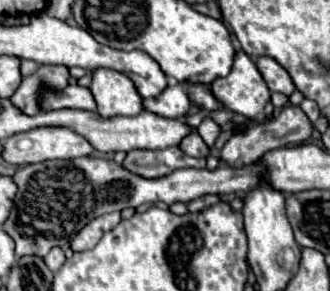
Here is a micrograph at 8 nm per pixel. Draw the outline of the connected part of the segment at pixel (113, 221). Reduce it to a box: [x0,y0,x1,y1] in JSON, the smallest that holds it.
[72,212,120,252]

